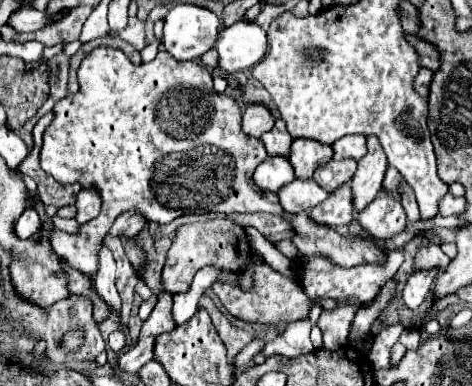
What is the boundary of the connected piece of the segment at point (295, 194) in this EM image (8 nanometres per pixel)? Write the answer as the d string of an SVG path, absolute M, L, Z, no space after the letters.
M294 179L290 185L282 187L278 191L278 199L280 205L286 213L302 213L302 211L310 211L312 207L316 207L318 203L322 203L328 197L328 193L314 183L314 179L310 181L302 181L302 179Z

